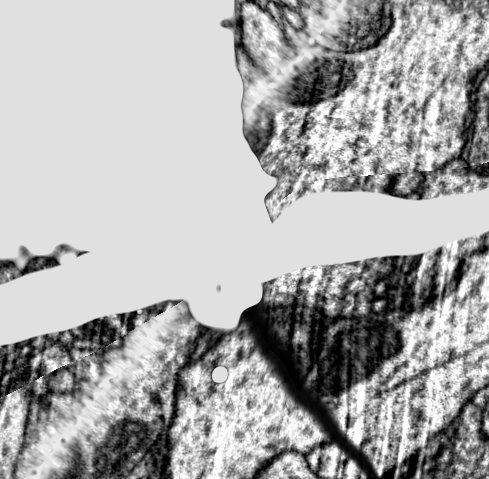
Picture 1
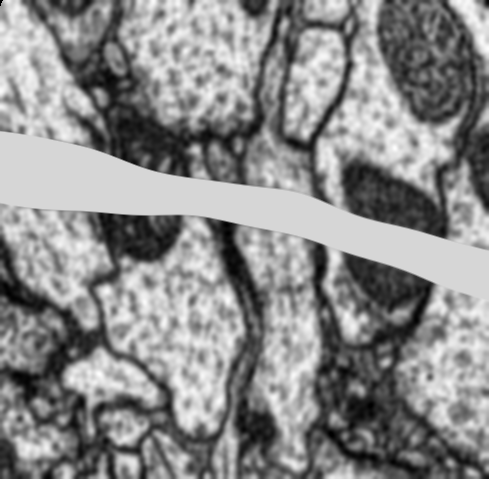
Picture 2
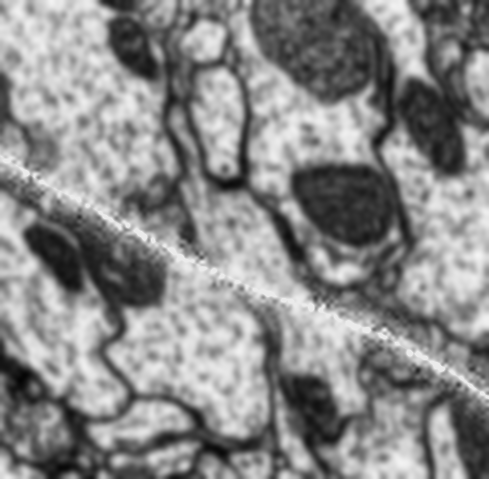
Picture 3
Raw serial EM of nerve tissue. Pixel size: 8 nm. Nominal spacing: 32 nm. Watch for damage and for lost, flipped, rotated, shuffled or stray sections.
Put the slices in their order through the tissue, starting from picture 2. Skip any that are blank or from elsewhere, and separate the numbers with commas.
2, 3, 1

